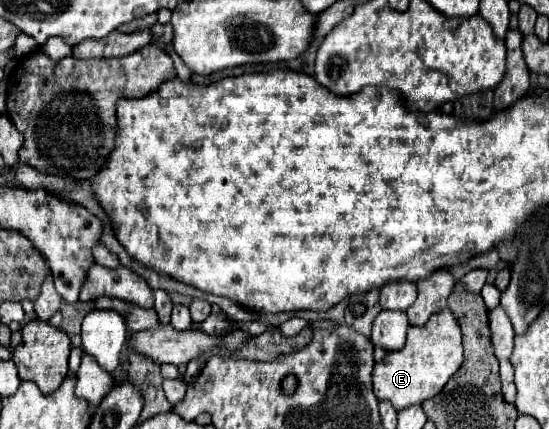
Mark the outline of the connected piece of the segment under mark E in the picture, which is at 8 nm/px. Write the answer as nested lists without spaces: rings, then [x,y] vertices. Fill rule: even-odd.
[[[444,308],[432,314],[424,326],[410,326],[406,346],[402,350],[388,352],[384,360],[374,364],[374,394],[378,400],[390,400],[396,410],[420,404],[428,398],[434,398],[444,388],[448,378],[456,374],[462,362],[464,354],[460,324],[456,322],[454,314]]]

